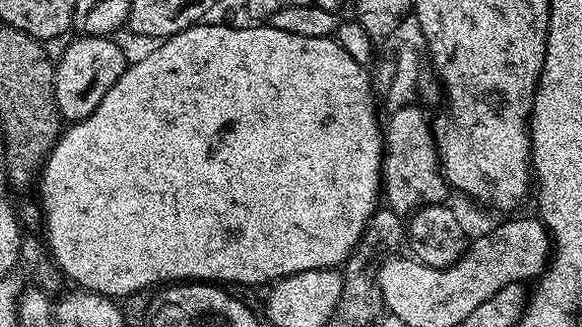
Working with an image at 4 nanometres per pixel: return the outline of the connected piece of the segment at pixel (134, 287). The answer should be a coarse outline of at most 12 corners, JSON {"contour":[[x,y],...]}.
{"contour":[[267,23],[163,38],[38,178],[73,286],[343,266],[369,70]]}

